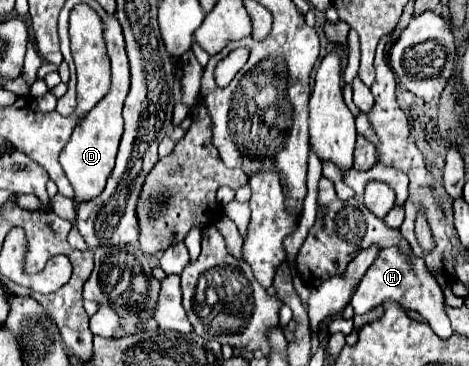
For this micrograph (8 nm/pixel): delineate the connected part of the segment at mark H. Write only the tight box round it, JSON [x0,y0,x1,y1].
[351,248,453,338]

